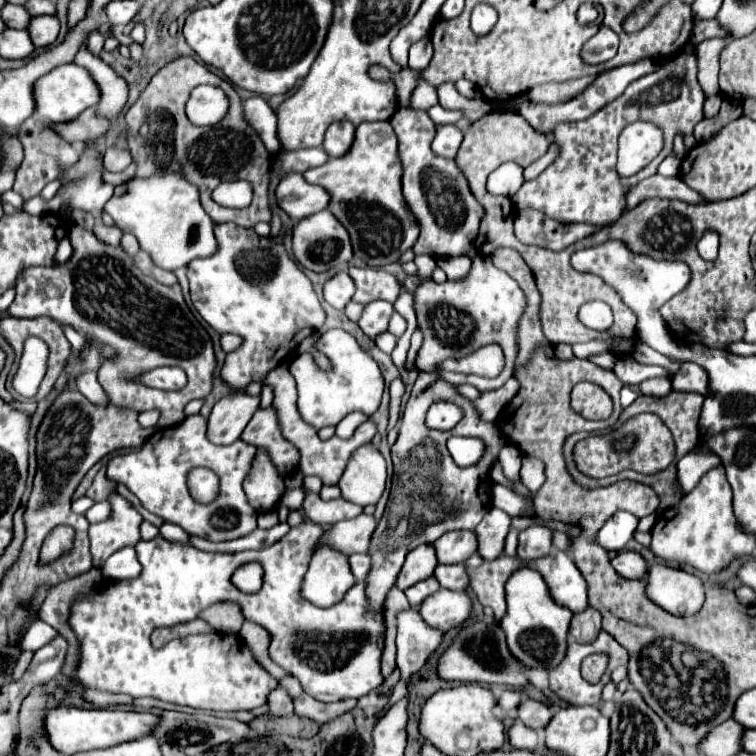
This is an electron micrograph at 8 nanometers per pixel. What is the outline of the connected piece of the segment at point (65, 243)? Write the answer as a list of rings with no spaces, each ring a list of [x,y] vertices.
[[[65,235],[61,241],[59,241],[59,249],[57,249],[57,263],[63,263],[71,257],[71,241],[69,241],[69,235]]]

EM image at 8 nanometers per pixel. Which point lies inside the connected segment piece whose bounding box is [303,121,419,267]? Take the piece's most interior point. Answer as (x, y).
(365, 184)

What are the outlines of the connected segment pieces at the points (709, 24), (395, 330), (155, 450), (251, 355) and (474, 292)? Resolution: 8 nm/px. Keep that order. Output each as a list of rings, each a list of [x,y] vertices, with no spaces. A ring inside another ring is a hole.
[[[709,19],[709,21],[695,21],[695,27],[693,27],[693,33],[691,33],[691,41],[695,43],[701,43],[709,37],[723,37],[725,31],[721,31],[721,27],[717,27],[715,19]]]
[[[395,313],[389,321],[389,333],[393,333],[395,337],[401,337],[405,333],[405,329],[407,329],[407,322],[399,313]]]
[[[191,415],[175,427],[157,429],[137,451],[113,457],[107,463],[107,477],[115,483],[125,483],[139,497],[143,507],[163,521],[175,523],[187,533],[209,541],[231,541],[257,527],[257,511],[249,505],[243,491],[243,481],[251,471],[257,449],[243,441],[217,447],[207,441],[205,427],[207,421],[201,415]],[[195,467],[207,467],[219,477],[219,491],[211,503],[199,503],[189,495],[187,475]]]
[[[225,223],[225,225],[215,225],[215,239],[217,239],[217,251],[209,257],[199,257],[189,263],[189,289],[191,289],[191,301],[199,315],[215,329],[218,333],[231,333],[239,335],[243,343],[227,353],[225,363],[221,367],[221,381],[231,387],[233,391],[243,391],[247,389],[253,381],[261,383],[273,371],[277,365],[281,365],[295,349],[297,345],[317,331],[323,321],[325,321],[325,311],[313,291],[311,281],[307,275],[293,263],[293,259],[287,255],[285,247],[281,243],[273,245],[269,243],[267,237],[255,235],[253,229],[237,227],[235,223]],[[259,251],[267,251],[269,257],[263,259]],[[241,257],[249,257],[247,269],[239,265]]]
[[[477,255],[471,271],[463,279],[447,279],[445,283],[435,283],[431,279],[423,281],[415,289],[415,313],[419,329],[423,331],[423,345],[419,349],[415,367],[419,371],[435,371],[437,365],[449,357],[457,359],[485,343],[497,343],[505,353],[505,367],[497,379],[485,379],[485,383],[491,383],[489,389],[501,387],[513,375],[517,359],[517,321],[523,309],[523,291],[505,271],[497,269],[487,255]]]

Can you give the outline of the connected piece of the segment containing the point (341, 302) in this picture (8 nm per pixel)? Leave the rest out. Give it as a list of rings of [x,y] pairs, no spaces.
[[[341,271],[325,283],[323,293],[325,293],[325,301],[329,305],[333,305],[335,309],[345,309],[345,305],[351,301],[351,297],[355,293],[353,279],[349,277],[349,273]]]

